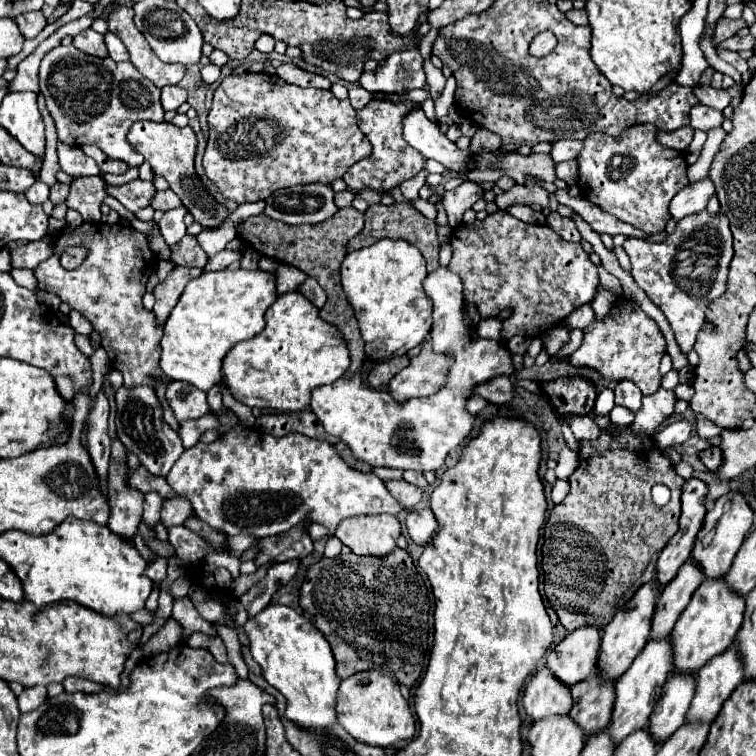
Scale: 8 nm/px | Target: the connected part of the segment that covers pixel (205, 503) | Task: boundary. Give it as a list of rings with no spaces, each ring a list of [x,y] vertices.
[[[255,429],[249,431],[227,431],[221,439],[203,445],[201,441],[185,449],[177,463],[167,473],[167,483],[183,497],[193,503],[195,515],[215,529],[223,529],[227,535],[247,533],[257,539],[287,533],[297,523],[309,519],[325,525],[331,533],[339,521],[351,515],[369,513],[391,513],[399,515],[403,505],[387,491],[385,483],[373,473],[361,473],[351,469],[327,441],[303,437],[301,433],[289,433],[287,437],[273,437]]]

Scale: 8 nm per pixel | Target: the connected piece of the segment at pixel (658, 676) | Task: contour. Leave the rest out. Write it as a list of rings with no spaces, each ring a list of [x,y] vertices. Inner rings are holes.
[[[669,637],[663,641],[649,641],[643,651],[635,657],[633,665],[617,679],[615,683],[615,703],[613,703],[613,715],[609,725],[609,735],[613,745],[619,745],[627,735],[645,729],[649,725],[649,715],[655,707],[655,701],[659,699],[659,693],[673,671],[673,653],[669,651]]]

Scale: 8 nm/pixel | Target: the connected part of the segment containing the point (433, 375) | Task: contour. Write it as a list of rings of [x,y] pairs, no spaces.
[[[427,341],[417,357],[399,371],[389,383],[389,395],[397,401],[409,401],[413,397],[431,397],[435,389],[443,383],[451,359],[447,355],[437,355],[431,351],[431,341]]]

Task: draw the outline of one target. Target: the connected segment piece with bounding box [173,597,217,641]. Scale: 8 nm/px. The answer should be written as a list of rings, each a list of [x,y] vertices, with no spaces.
[[[189,597],[175,599],[175,603],[173,603],[173,619],[177,619],[177,623],[183,629],[183,641],[187,641],[187,637],[191,633],[203,633],[207,637],[215,637],[217,635],[215,627],[197,613],[197,609],[189,601]]]

